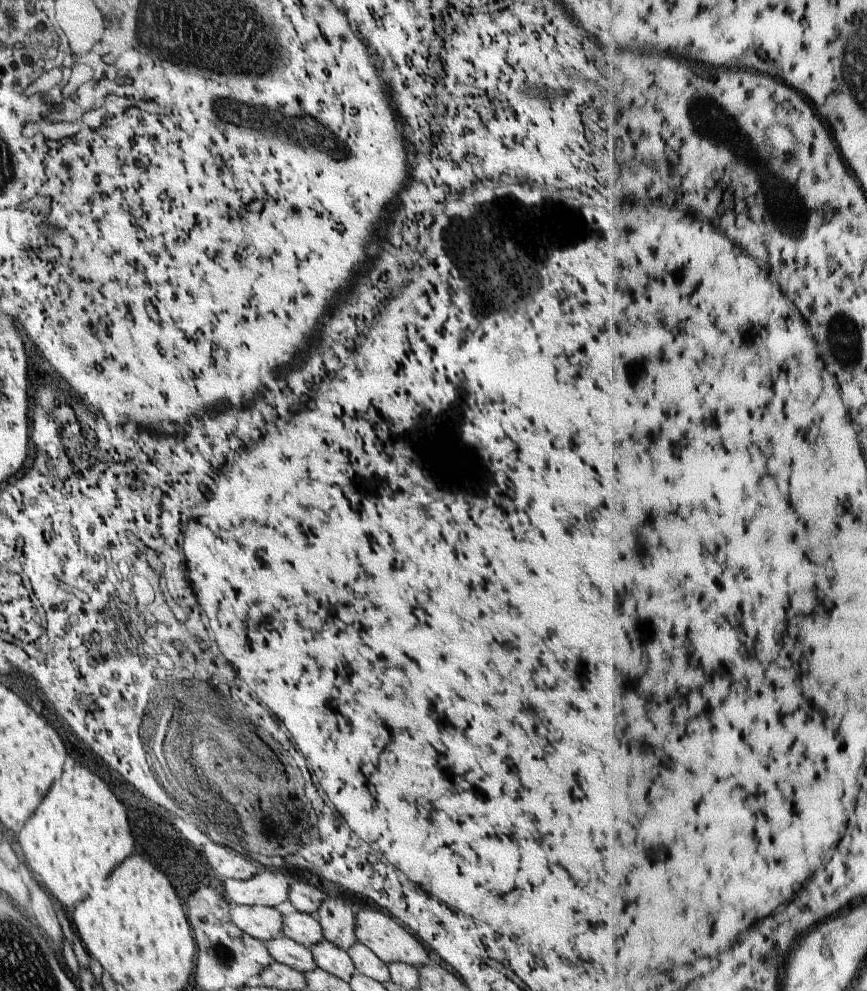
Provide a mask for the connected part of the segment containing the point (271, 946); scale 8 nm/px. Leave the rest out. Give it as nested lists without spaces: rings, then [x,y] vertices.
[[[288,937],[267,940],[265,944],[274,961],[290,966],[298,972],[312,972],[318,968],[310,948],[298,944]]]

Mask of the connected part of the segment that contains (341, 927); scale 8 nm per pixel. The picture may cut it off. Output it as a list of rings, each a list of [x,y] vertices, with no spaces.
[[[327,897],[316,909],[313,917],[322,928],[322,936],[327,941],[347,951],[358,942],[355,934],[356,914],[354,908],[341,898]]]

